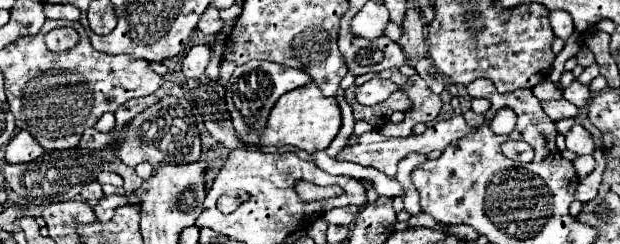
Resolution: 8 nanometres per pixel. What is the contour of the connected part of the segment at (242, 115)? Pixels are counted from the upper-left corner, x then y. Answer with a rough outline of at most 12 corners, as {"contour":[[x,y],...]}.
{"contour":[[251,60],[225,84],[237,138],[261,148],[275,102],[307,72]]}

